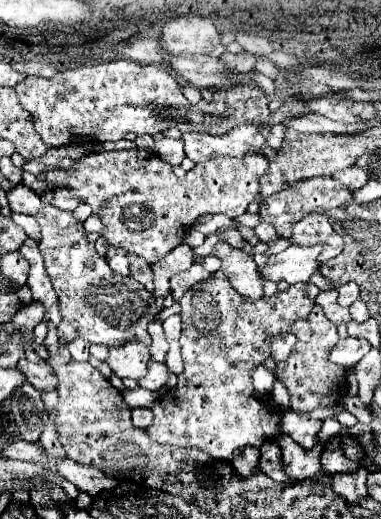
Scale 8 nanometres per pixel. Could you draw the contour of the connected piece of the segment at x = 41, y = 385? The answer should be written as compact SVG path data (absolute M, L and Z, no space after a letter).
M25 348L25 358L19 360L17 368L27 376L27 382L39 392L57 390L57 376L55 370L35 354L33 348Z

